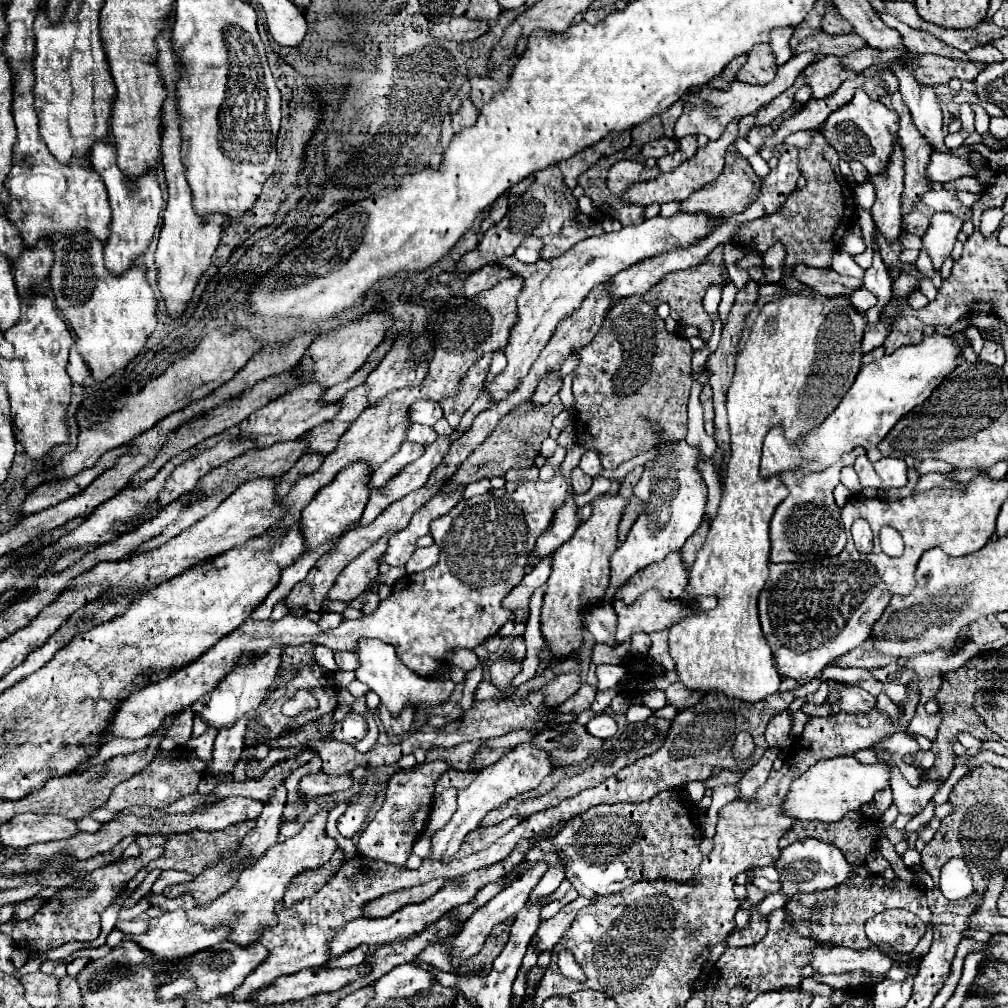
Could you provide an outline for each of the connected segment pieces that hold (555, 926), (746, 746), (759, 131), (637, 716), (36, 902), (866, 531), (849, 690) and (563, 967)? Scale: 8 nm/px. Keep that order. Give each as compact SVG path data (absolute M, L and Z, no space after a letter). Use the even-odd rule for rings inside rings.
M578 896L574 902L570 902L568 906L564 906L554 918L542 920L540 928L538 928L536 936L534 936L534 946L538 948L538 952L552 950L560 942L560 938L566 934L566 930L574 922L576 914L580 912L580 908L590 906L594 902L596 902L594 898L582 898L582 896Z
M740 732L738 738L736 738L736 744L734 744L734 756L738 762L744 762L752 756L754 752L754 742L752 742L752 736L748 732Z
M754 126L754 128L746 134L746 140L748 140L752 146L760 148L762 142L764 142L764 138L770 136L770 134L772 134L772 128L760 128L760 126Z
M630 706L626 712L626 718L628 718L628 722L638 722L638 720L646 720L652 714L654 714L654 710L648 706Z
M40 898L26 900L26 902L22 902L22 904L16 908L14 916L34 916L34 914L36 914L36 910L40 908L40 904L44 904L44 900L40 900Z
M854 522L852 524L852 538L854 538L858 552L862 552L862 554L872 552L872 530L870 530L868 522Z
M844 686L840 690L840 698L844 702L844 706L840 702L840 708L846 708L842 712L868 712L876 706L876 698L856 686Z
M568 950L560 952L560 972L562 972L564 976L568 976L568 978L578 980L578 982L584 982L584 980L586 980L582 966L574 960L574 956L572 956Z

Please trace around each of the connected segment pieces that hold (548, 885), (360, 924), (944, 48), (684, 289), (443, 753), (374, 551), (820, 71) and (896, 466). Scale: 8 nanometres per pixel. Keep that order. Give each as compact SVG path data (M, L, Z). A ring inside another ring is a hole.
M561 858L557 865L551 866L546 874L542 876L534 890L530 893L528 902L535 902L539 898L547 895L547 892L553 892L559 887L561 882L565 879L563 871L564 862L561 860L563 859Z
M558 824L556 828L550 828L548 832L542 832L540 836L536 836L536 838L532 838L532 840L520 840L520 844L508 854L508 858L504 858L504 860L500 860L500 862L496 862L496 864L492 864L492 866L488 866L488 868L480 868L480 870L474 870L474 872L468 872L468 874L462 874L462 876L456 876L456 878L448 880L446 886L444 886L440 892L436 892L432 898L428 898L428 900L424 900L424 902L420 902L420 904L408 904L408 906L396 910L394 914L390 914L390 916L386 916L386 918L360 918L360 920L348 922L348 924L346 924L344 928L340 928L340 932L336 932L336 936L332 938L330 956L340 956L340 954L344 954L344 952L348 952L348 950L352 950L352 948L356 948L356 946L360 946L360 944L382 946L382 944L390 944L390 942L396 942L396 940L404 940L404 938L408 938L408 936L412 936L412 934L422 932L428 924L436 922L440 916L444 916L444 914L450 912L452 908L470 902L486 884L496 882L496 880L500 880L504 874L512 872L512 868L516 868L516 866L524 860L524 854L532 848L532 844L536 844L536 842L540 842L540 840L544 840L544 838L556 836L562 828L564 828L564 824Z
M880 16L892 30L900 32L904 46L908 46L914 54L936 54L936 56L944 56L944 58L952 58L952 60L968 60L968 56L944 42L934 40L932 34L920 32L920 30L912 30L906 24L894 20L892 16Z
M722 244L716 246L716 248L704 258L704 262L702 262L700 266L696 266L696 268L688 268L688 270L680 270L680 272L670 272L670 274L664 276L654 288L650 288L650 290L642 296L642 300L644 300L644 302L652 302L652 304L656 304L656 306L662 304L662 302L666 302L666 304L670 306L672 318L674 318L680 326L696 326L696 328L700 328L702 340L708 342L710 336L712 336L712 316L704 310L702 300L704 300L706 290L708 290L712 284L722 286L722 284L726 282L726 278L724 278L722 250L724 250Z
M474 740L474 742L458 744L454 748L433 748L426 754L426 762L436 762L436 760L444 762L446 760L452 770L466 770L470 764L470 758L474 756L474 752L478 750L480 744L482 744L482 740Z
M392 534L382 536L372 548L368 548L366 552L362 552L362 556L358 556L356 560L352 560L342 574L338 576L336 584L332 586L332 590L328 592L328 600L340 600L340 602L352 602L356 600L362 592L366 592L372 584L372 580L380 574L380 556L388 544L388 538Z
M826 56L824 60L808 66L804 70L804 74L810 78L810 86L812 86L812 96L814 98L822 98L828 96L832 92L838 90L838 86L848 80L854 78L858 72L854 70L846 70L842 66L842 58L838 56Z
M882 458L874 464L878 476L882 478L884 488L902 488L908 484L906 478L906 462L898 458Z

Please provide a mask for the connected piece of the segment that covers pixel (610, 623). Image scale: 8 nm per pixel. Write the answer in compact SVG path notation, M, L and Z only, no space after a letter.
M600 602L596 608L590 608L584 614L584 626L596 642L612 646L616 644L616 612L608 602Z

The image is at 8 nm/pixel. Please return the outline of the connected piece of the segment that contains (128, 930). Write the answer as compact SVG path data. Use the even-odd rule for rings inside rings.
M132 920L132 922L118 922L116 924L116 928L118 930L122 930L126 936L136 936L136 934L140 934L140 932L144 932L144 928L146 928L148 924L144 922L144 920Z

